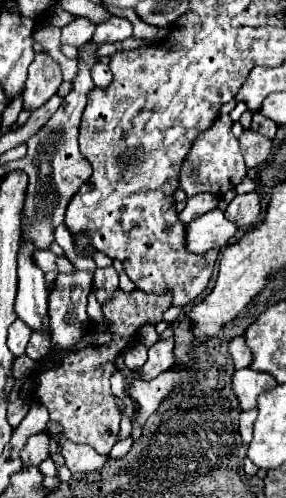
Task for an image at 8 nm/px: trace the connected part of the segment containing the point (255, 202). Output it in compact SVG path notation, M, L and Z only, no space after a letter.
M249 192L249 194L241 194L235 196L233 202L229 204L229 208L225 210L225 216L237 224L237 228L251 228L257 224L261 214L261 204L259 204L259 194L257 192Z

